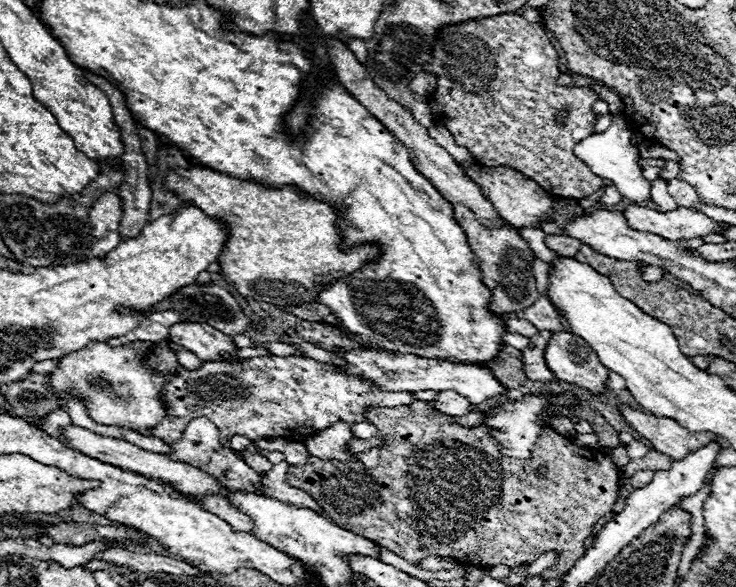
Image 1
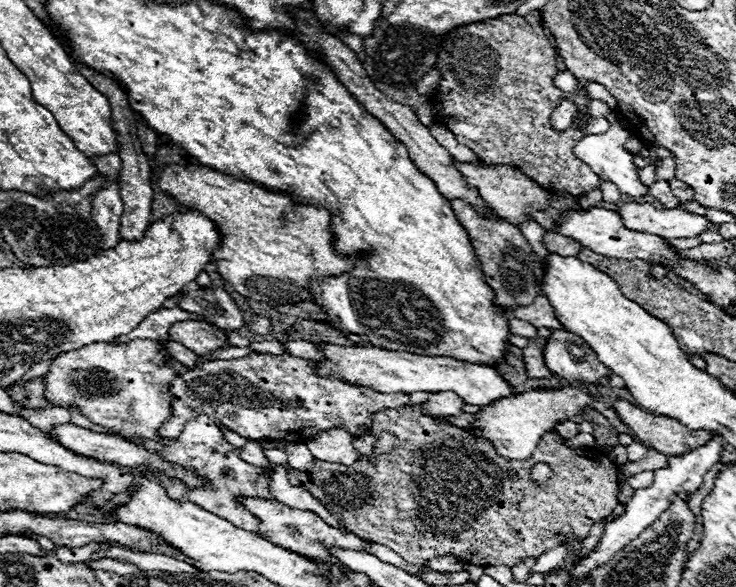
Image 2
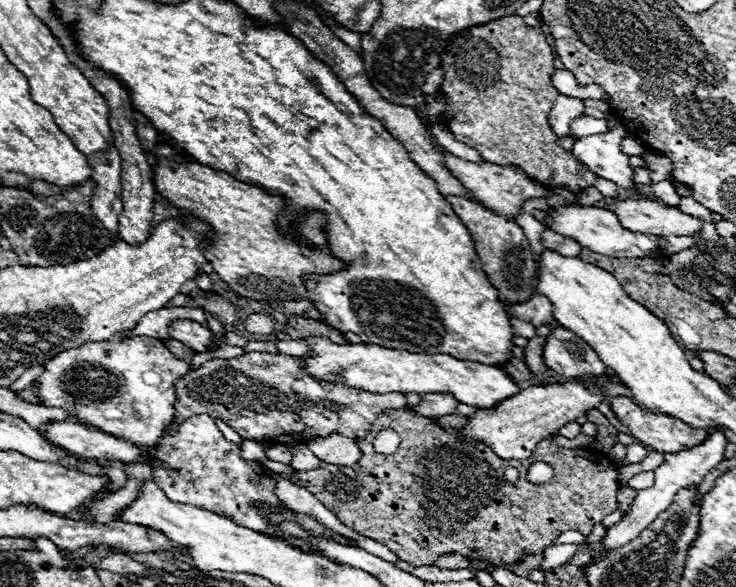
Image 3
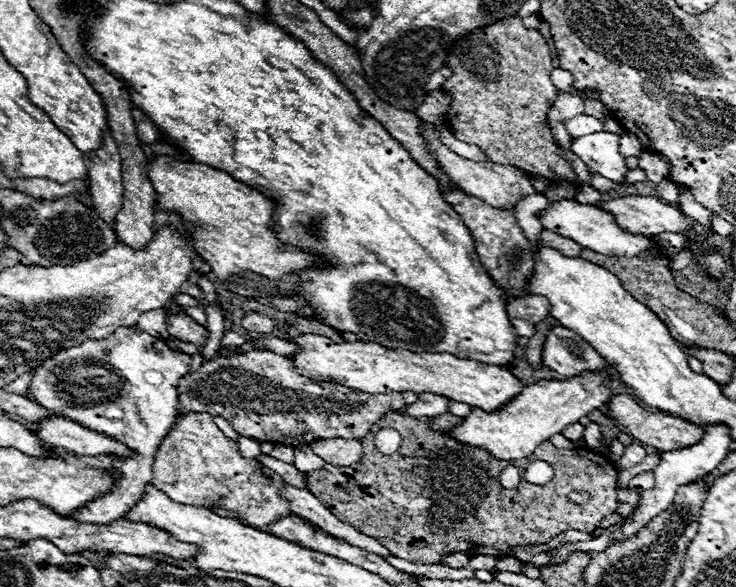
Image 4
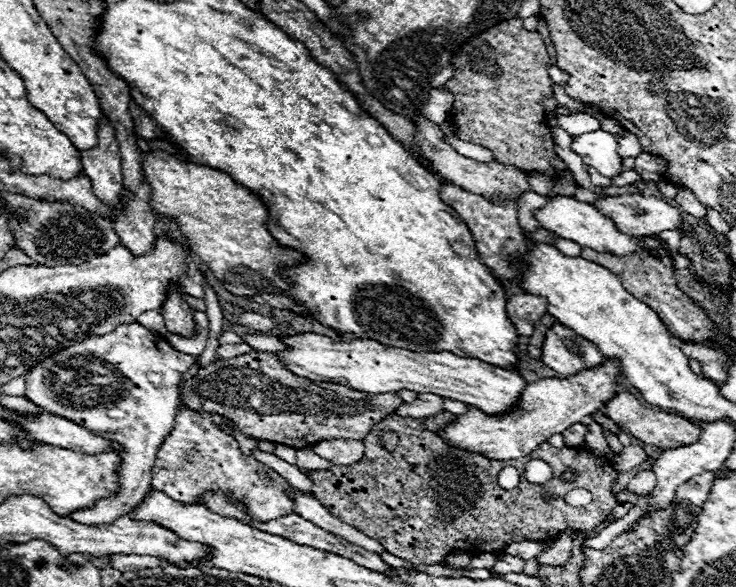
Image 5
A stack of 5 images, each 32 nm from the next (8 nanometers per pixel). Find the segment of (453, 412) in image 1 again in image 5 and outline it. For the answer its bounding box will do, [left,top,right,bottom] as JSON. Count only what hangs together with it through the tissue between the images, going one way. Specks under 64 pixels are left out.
[396,394,444,418]

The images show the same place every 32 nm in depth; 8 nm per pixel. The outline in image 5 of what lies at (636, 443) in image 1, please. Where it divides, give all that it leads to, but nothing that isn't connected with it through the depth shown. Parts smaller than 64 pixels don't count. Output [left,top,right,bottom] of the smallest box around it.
[610,446,648,472]

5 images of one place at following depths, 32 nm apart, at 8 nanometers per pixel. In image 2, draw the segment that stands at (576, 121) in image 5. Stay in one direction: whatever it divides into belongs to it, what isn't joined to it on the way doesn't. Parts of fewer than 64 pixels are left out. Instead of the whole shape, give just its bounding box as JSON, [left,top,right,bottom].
[586,118,610,134]

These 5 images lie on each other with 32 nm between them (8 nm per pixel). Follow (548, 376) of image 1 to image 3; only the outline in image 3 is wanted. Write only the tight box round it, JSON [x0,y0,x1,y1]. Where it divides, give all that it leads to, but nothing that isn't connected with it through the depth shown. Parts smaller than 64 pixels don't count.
[524,326,550,376]

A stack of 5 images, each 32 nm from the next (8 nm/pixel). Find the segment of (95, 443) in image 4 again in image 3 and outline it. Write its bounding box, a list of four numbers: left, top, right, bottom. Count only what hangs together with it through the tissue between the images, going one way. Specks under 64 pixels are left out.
[44,420,144,464]

